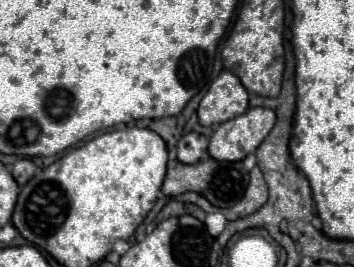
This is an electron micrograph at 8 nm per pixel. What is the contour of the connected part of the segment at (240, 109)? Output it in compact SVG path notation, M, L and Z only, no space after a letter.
M223 70L213 80L203 100L199 102L197 116L203 126L217 126L221 122L227 122L243 114L247 106L249 106L249 98L241 80L229 70Z

